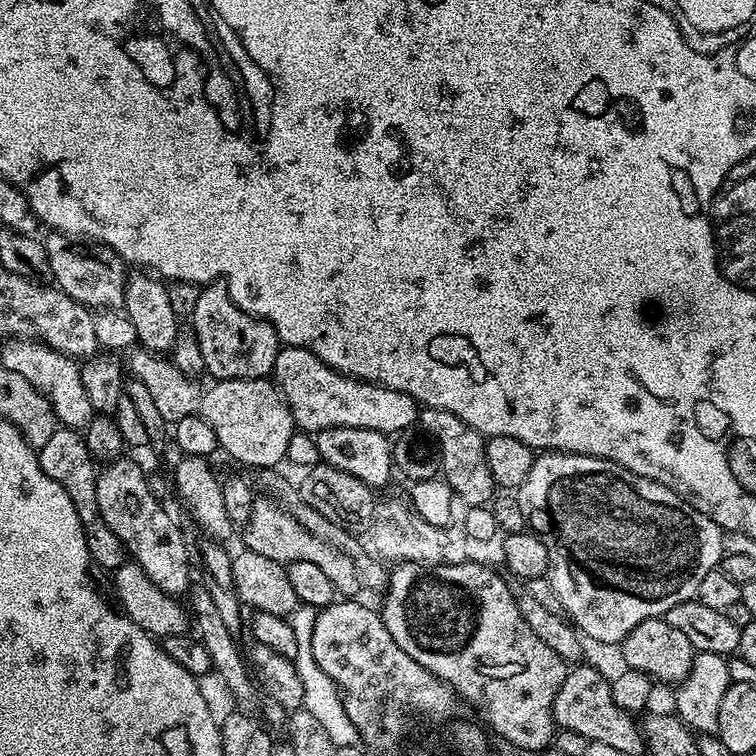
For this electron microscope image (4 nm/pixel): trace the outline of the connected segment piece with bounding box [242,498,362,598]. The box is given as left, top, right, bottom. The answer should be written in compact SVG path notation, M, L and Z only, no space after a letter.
M257 499L252 517L243 525L242 532L244 532L243 547L247 551L263 554L266 558L274 558L274 562L285 566L294 562L314 562L314 566L319 566L325 572L326 578L334 582L336 591L341 597L356 598L361 595L359 592L362 592L362 581L355 559L347 552L335 548L330 542L310 534L310 530L299 524L292 513L275 499Z

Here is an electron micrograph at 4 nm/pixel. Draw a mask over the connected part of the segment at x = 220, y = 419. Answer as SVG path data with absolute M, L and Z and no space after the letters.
M268 378L262 379L226 379L215 381L201 395L200 416L216 432L219 447L226 450L236 461L254 466L256 470L268 470L285 461L290 440L296 431L293 414L284 400L280 389Z

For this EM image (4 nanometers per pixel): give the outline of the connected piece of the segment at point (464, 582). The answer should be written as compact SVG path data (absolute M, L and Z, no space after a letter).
M463 561L460 564L434 564L431 566L397 563L388 573L388 583L386 591L383 593L383 595L385 594L384 608L382 607L384 625L386 630L390 630L390 634L393 635L394 642L398 642L398 646L402 646L402 650L406 650L406 654L410 654L410 658L414 658L414 662L418 662L418 666L422 666L430 674L434 674L438 679L444 681L463 703L465 700L466 703L473 704L484 715L485 722L506 743L513 744L514 747L521 748L524 752L536 752L539 748L544 748L547 744L549 747L553 743L552 707L554 706L554 698L566 678L569 665L562 658L558 658L558 654L554 654L554 650L550 650L550 646L546 646L546 642L542 642L542 638L538 638L538 634L534 634L534 630L530 630L530 626L526 626L526 618L522 618L522 614L518 610L516 597L508 589L508 580L505 577L500 577L496 572L498 571L493 570L489 565L473 564L470 561Z

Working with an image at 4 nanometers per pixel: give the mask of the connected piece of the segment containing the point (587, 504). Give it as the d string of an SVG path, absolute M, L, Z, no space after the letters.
M545 451L543 454L537 455L534 466L530 466L530 474L526 474L526 482L522 482L519 488L515 489L514 495L518 506L522 506L522 514L527 527L539 536L550 554L546 579L552 585L563 615L589 641L592 639L597 640L600 644L619 645L626 638L626 634L630 634L630 630L634 630L634 626L638 626L638 622L667 617L668 611L674 606L687 600L696 599L696 591L698 586L702 586L702 578L706 578L706 574L710 574L710 570L717 567L725 555L724 532L710 518L706 518L706 514L694 510L694 506L687 504L674 490L670 490L650 478L642 478L638 474L626 470L622 465L602 458L575 456L573 452Z

